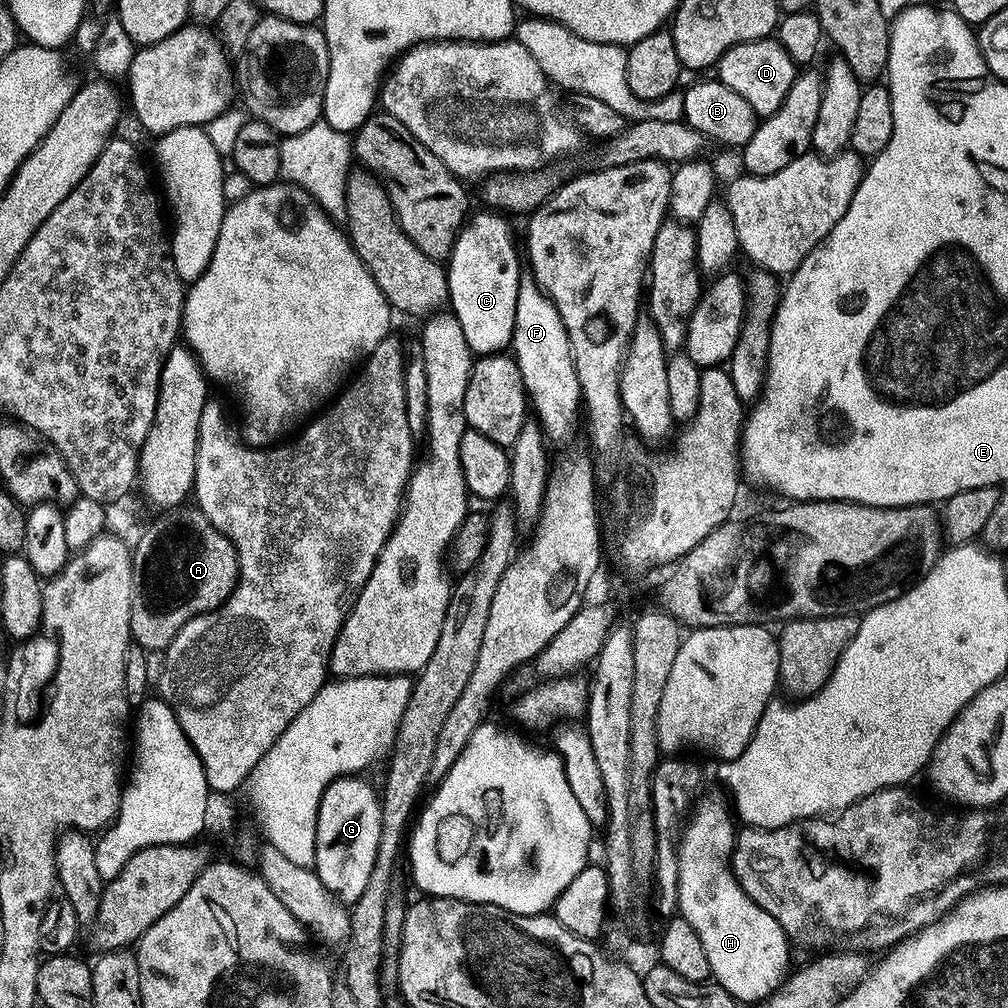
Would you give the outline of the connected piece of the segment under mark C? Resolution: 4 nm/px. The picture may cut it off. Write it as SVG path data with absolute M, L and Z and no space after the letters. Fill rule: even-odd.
M483 210L465 223L460 239L452 248L446 264L450 311L458 318L466 342L476 354L500 354L511 345L514 330L514 310L518 302L518 286L522 275L522 256L516 253L516 240L505 217L495 210Z

